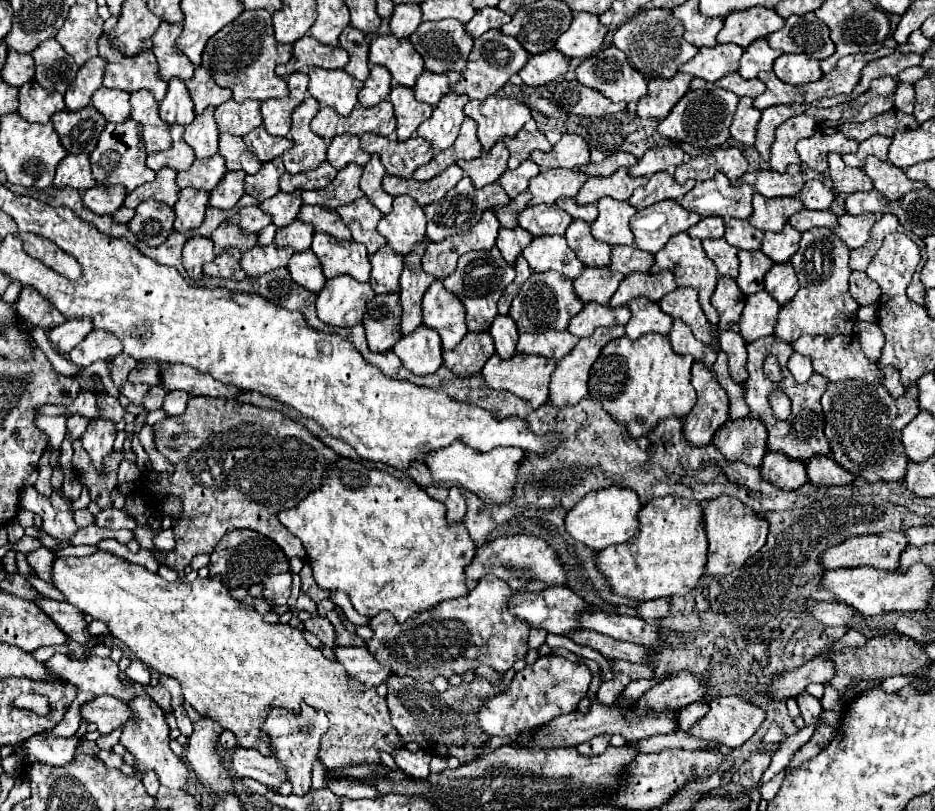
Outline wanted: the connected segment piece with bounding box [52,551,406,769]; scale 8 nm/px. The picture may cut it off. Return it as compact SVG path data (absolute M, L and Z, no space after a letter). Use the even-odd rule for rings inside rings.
M96 551L94 555L88 555L88 557L56 557L56 561L54 561L54 565L52 565L52 579L54 579L56 589L60 589L60 591L66 595L66 601L68 601L68 603L72 603L74 607L82 609L84 615L92 615L94 619L106 621L108 627L110 627L110 631L112 631L112 635L114 635L118 641L122 641L126 647L130 647L132 653L134 653L142 663L146 663L148 667L158 669L162 675L168 675L168 677L176 679L176 681L182 685L184 699L186 699L200 715L210 715L222 729L232 731L234 737L236 737L236 741L238 741L238 745L244 747L244 749L256 749L256 751L260 751L264 757L274 755L274 749L272 749L272 745L270 745L270 739L268 739L268 735L262 731L262 723L264 723L266 715L268 715L270 709L274 709L274 707L296 713L296 711L302 709L302 703L308 705L308 707L312 707L312 709L316 709L316 711L324 711L324 713L328 715L328 719L330 719L330 727L328 727L328 731L322 735L322 739L320 739L320 751L318 751L318 759L324 763L326 769L344 769L344 767L354 767L354 765L364 765L364 763L380 763L380 753L390 753L390 755L394 755L398 749L404 749L404 747L406 747L406 743L404 743L402 737L396 733L394 725L390 723L390 711L388 711L386 699L376 693L376 687L366 689L366 687L362 687L356 679L348 677L344 665L334 663L334 661L326 659L318 649L312 649L312 647L306 643L306 639L304 639L304 635L302 635L300 629L294 629L294 627L290 627L290 625L268 625L268 623L262 619L262 615L256 613L250 605L248 605L248 607L242 607L240 601L232 599L230 593L228 593L228 589L226 589L218 579L208 579L208 577L206 577L206 579L200 579L200 577L198 577L198 579L192 581L192 583L180 581L180 579L174 581L174 583L166 583L158 573L150 573L148 569L144 569L144 567L140 567L140 565L134 565L134 563L130 563L130 561L124 561L124 559L120 559L120 557L116 557L116 555L108 553L108 551Z

